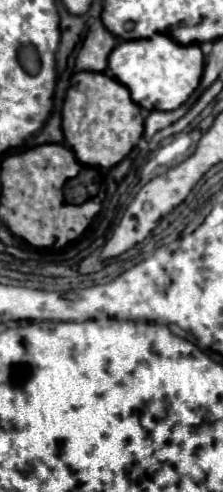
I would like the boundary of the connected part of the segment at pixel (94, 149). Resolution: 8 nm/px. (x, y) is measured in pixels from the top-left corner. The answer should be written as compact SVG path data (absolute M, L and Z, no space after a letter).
M82 71L70 79L62 105L62 131L76 159L84 165L110 169L118 165L142 137L144 117L140 105L134 105L130 91L106 73Z

